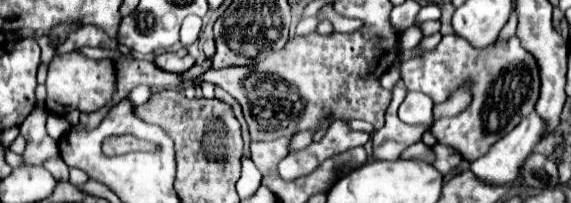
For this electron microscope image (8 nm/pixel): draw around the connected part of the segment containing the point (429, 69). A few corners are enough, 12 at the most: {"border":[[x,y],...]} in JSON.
{"border":[[444,36],[396,60],[434,104],[472,80],[472,104],[440,118],[440,144],[478,160],[538,100],[534,56],[514,36],[484,50]]}

